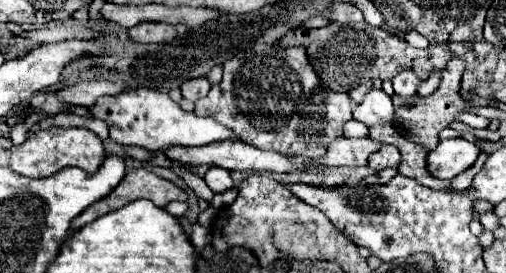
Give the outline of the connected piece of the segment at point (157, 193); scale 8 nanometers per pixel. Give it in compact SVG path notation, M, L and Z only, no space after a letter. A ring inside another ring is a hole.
M143 167L133 169L133 171L125 173L121 183L107 197L89 205L83 211L83 215L77 215L71 221L71 231L79 231L81 227L95 221L97 217L111 213L111 211L131 203L133 199L149 199L157 207L165 207L171 201L187 201L187 193L181 187L177 187L175 183L161 179Z

